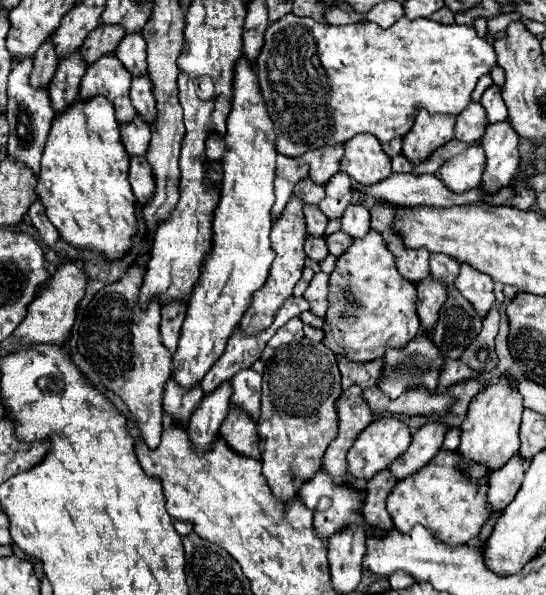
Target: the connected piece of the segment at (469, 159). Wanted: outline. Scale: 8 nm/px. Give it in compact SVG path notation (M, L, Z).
M472 144L460 156L454 156L440 168L442 182L454 190L464 192L470 188L478 188L484 174L484 150L478 144Z

